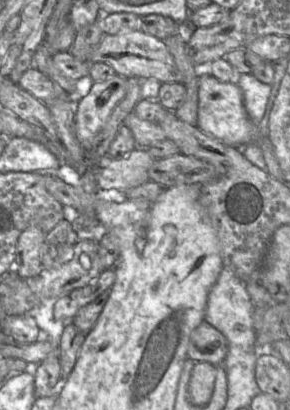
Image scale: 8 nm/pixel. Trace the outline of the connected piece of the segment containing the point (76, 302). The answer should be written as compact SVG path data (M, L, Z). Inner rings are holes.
M115 268L106 269L86 286L74 289L55 300L54 318L65 325L71 323L80 308L94 301L105 291L110 291L116 279Z

